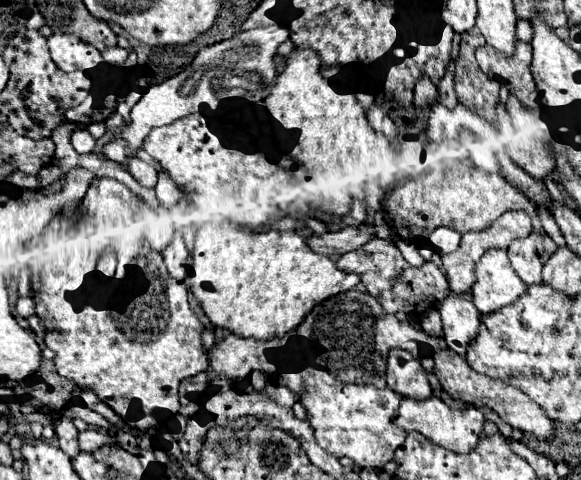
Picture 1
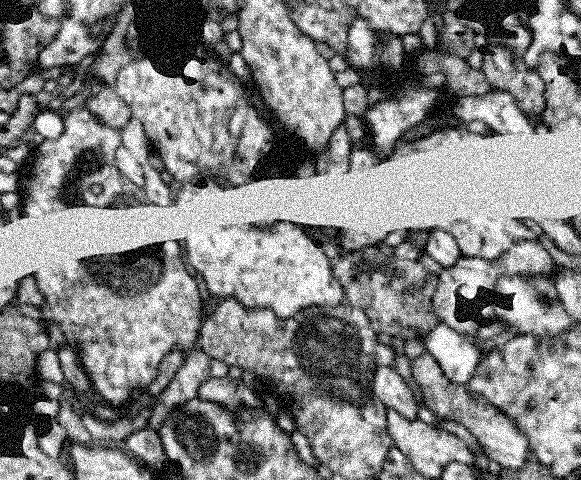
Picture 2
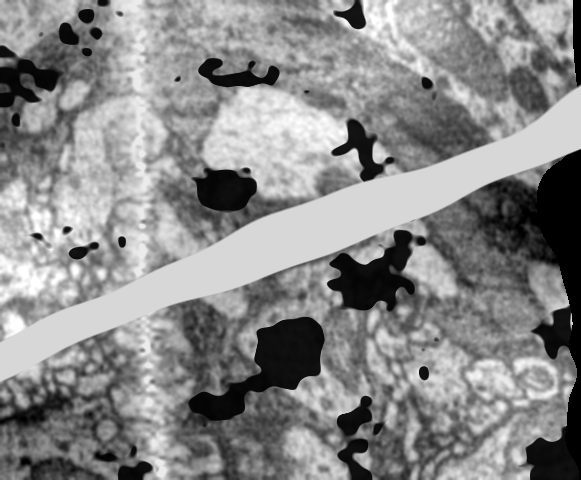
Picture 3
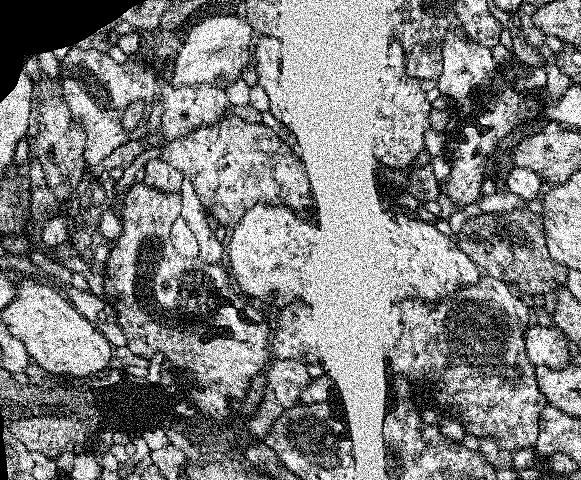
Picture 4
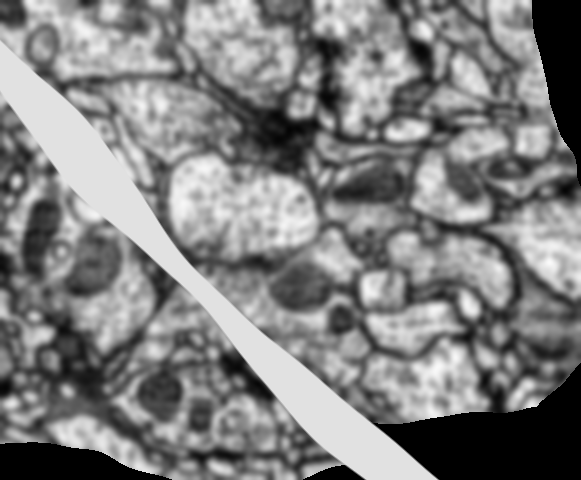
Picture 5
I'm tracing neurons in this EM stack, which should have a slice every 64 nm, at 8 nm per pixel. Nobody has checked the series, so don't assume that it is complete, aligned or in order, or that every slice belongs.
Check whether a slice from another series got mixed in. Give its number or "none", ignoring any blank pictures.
3

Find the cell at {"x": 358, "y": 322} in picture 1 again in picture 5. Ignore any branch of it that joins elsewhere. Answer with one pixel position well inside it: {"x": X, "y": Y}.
{"x": 296, "y": 306}

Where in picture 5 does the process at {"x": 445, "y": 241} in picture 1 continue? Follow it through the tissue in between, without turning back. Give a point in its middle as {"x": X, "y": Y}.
{"x": 411, "y": 130}

